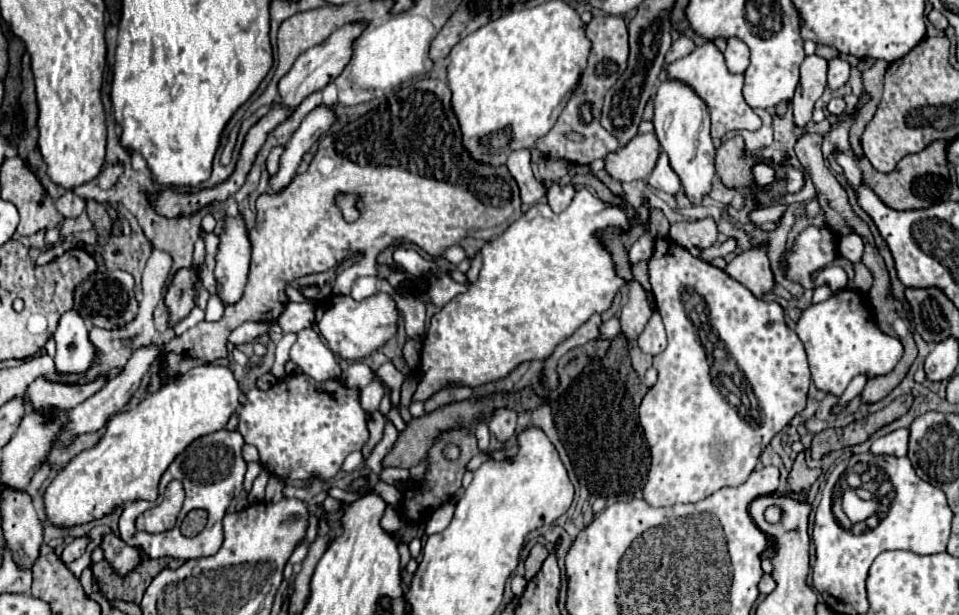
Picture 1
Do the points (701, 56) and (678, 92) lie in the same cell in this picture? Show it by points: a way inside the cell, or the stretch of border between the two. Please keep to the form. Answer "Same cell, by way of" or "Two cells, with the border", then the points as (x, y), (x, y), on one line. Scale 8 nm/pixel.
Two cells, with the border (668, 77), (671, 80), (683, 82), (683, 84), (692, 88), (697, 93), (697, 96), (708, 106), (710, 112), (710, 135), (716, 145)

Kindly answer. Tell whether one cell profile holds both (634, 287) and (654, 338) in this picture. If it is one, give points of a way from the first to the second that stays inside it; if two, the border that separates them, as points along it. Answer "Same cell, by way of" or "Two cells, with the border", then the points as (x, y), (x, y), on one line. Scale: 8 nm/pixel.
Two cells, with the border (637, 340), (638, 337), (641, 335), (641, 332), (643, 332), (643, 330), (645, 329), (647, 322), (651, 319), (653, 311)

